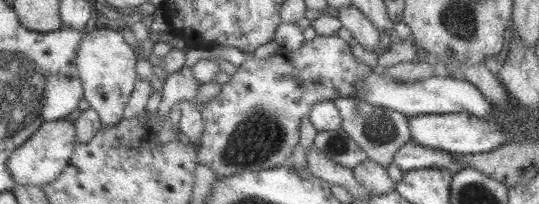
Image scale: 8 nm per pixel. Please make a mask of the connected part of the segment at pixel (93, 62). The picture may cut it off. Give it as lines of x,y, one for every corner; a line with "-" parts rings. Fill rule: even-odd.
109,25
94,31
84,31
84,39
77,54
77,68
84,82
84,99
99,114
102,127
111,127
122,121
125,108
140,80
137,73
139,59
138,53
125,41
120,27

